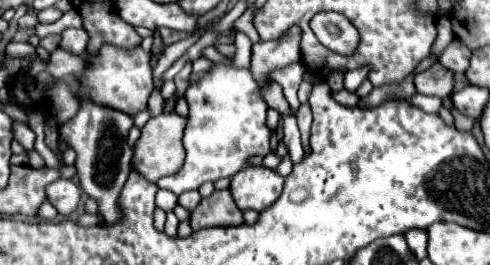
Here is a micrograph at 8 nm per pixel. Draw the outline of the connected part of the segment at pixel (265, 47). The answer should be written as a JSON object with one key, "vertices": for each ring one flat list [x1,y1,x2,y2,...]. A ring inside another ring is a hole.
{"vertices":[[297,25,286,30,286,36,252,46,252,74,258,82,268,80,268,70,282,68,300,60,301,29]]}

